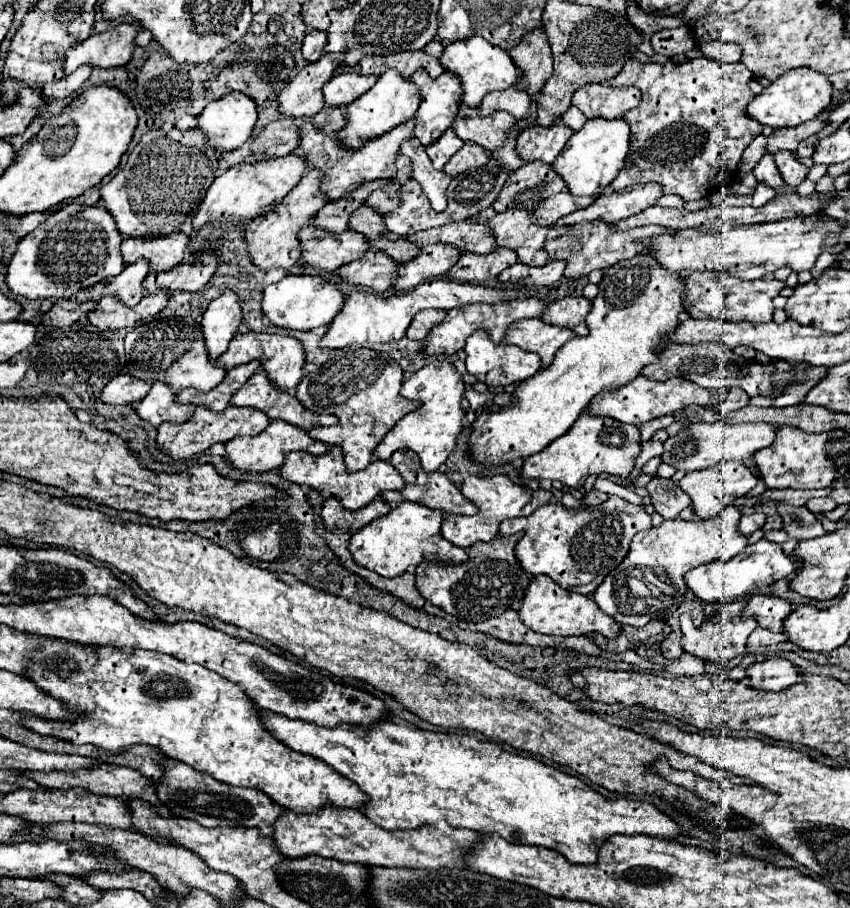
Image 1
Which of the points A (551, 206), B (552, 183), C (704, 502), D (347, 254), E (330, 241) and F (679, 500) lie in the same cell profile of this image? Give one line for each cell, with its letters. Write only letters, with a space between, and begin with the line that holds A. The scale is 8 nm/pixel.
A
B
C
D E
F

